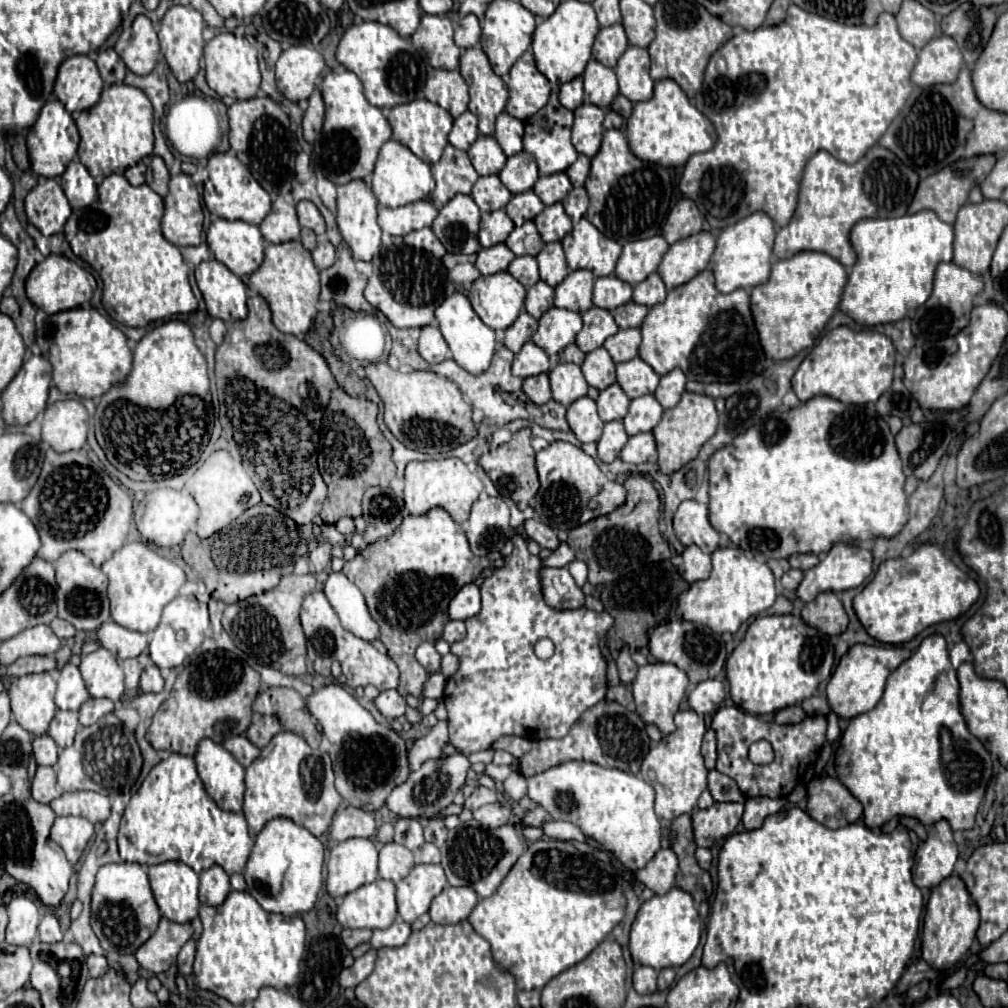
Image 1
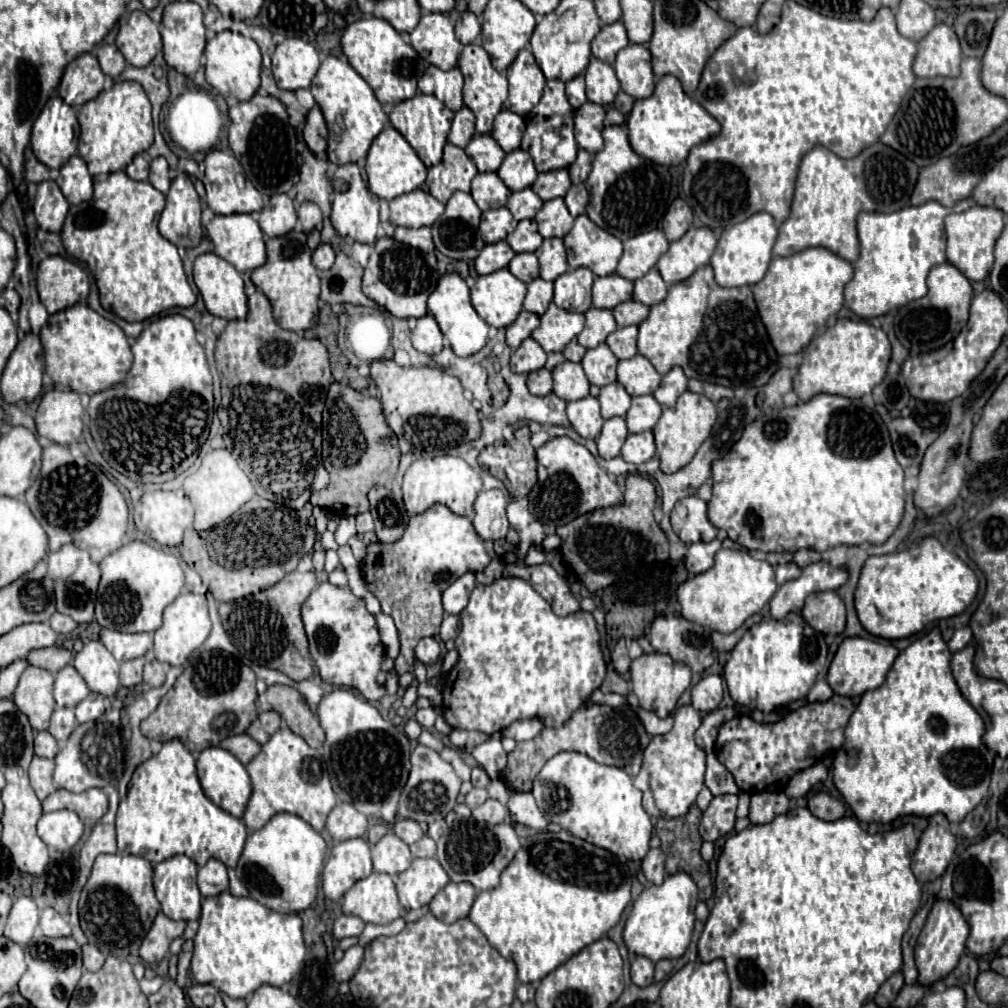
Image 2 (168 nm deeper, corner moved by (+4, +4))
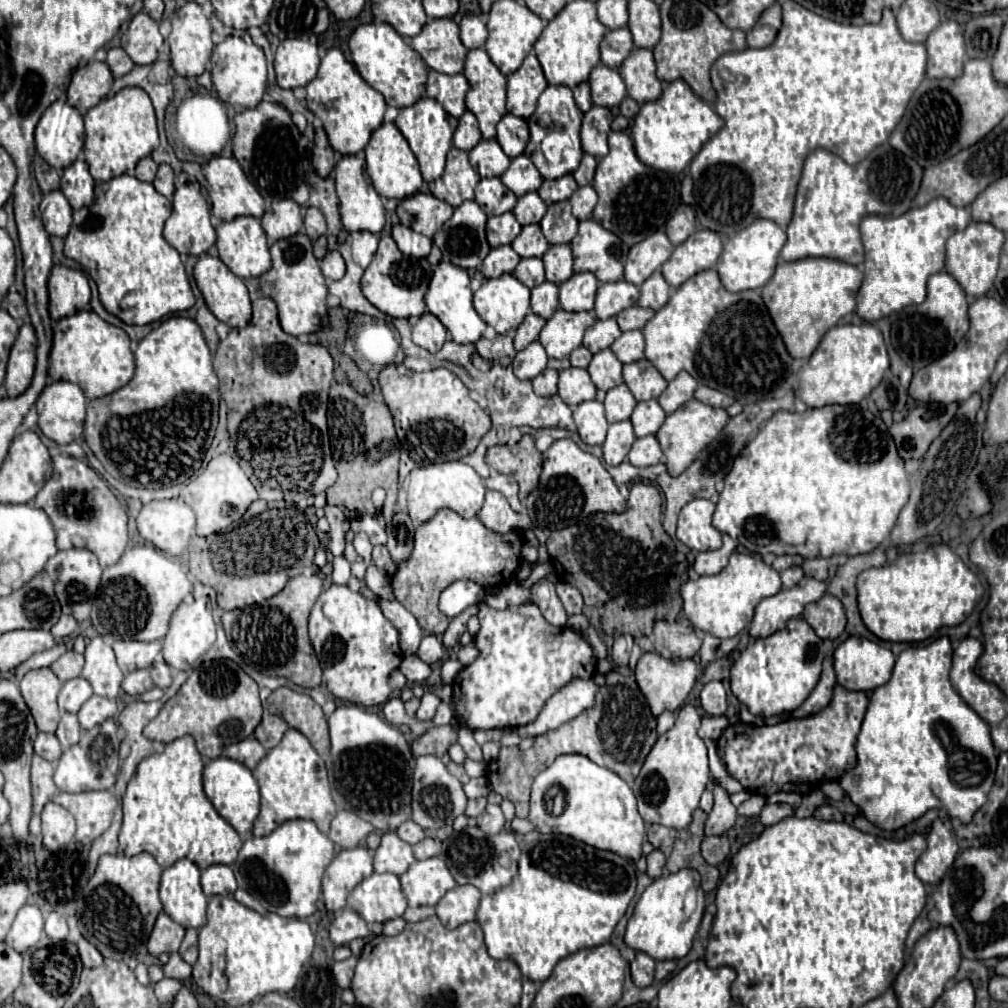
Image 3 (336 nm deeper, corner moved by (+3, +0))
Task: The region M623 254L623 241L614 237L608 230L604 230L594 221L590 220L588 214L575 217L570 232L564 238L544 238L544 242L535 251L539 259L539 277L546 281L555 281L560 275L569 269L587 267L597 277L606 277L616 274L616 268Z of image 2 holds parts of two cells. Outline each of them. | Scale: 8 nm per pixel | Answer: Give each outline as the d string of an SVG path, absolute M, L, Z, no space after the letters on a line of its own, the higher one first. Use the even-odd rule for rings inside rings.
M588 214L575 217L563 241L571 270L587 267L597 277L616 274L623 254L623 241L596 225Z
M544 238L535 255L539 259L539 277L546 281L555 281L570 269L563 238Z

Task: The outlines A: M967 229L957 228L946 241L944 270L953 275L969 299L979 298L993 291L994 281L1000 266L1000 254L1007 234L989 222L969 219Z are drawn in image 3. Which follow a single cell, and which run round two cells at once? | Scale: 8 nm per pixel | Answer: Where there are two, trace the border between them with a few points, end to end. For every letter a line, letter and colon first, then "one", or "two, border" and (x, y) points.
A: one

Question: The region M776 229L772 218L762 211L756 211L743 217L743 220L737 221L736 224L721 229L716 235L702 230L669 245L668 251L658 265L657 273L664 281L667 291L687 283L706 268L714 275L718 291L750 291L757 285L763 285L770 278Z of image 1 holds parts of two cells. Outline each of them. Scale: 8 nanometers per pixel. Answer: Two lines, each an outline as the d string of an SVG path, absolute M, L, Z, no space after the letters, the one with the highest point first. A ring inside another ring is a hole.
M756 211L716 233L714 254L707 268L715 277L715 287L718 291L722 293L732 293L736 289L750 291L753 287L768 281L774 259L776 229L772 218L762 211Z
M702 230L669 245L657 269L667 291L705 271L714 254L716 240L714 233Z

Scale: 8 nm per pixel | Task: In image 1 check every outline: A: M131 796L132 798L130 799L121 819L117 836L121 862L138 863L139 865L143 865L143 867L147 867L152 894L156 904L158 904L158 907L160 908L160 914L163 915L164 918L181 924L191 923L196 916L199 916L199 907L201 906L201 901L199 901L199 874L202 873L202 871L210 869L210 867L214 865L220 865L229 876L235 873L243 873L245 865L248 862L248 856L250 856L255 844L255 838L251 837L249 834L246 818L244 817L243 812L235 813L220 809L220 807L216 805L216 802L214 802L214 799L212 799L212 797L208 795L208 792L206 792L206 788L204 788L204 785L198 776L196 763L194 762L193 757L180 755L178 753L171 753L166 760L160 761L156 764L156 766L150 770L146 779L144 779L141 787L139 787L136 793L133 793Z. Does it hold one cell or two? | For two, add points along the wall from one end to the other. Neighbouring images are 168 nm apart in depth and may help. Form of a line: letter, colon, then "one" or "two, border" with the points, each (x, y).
A: two, border (147, 867), (150, 864), (174, 859), (185, 862), (198, 874)

